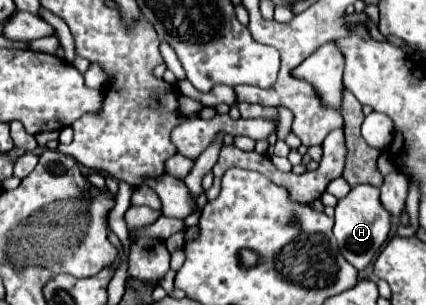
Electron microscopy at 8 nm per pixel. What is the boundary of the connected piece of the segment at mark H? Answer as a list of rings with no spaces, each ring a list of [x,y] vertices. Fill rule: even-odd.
[[[359,184],[359,186],[351,188],[351,192],[345,198],[341,198],[335,206],[333,234],[337,238],[341,254],[357,270],[363,270],[371,262],[373,254],[387,240],[389,230],[391,230],[391,214],[383,208],[383,204],[379,200],[379,188],[375,188],[371,184]]]

